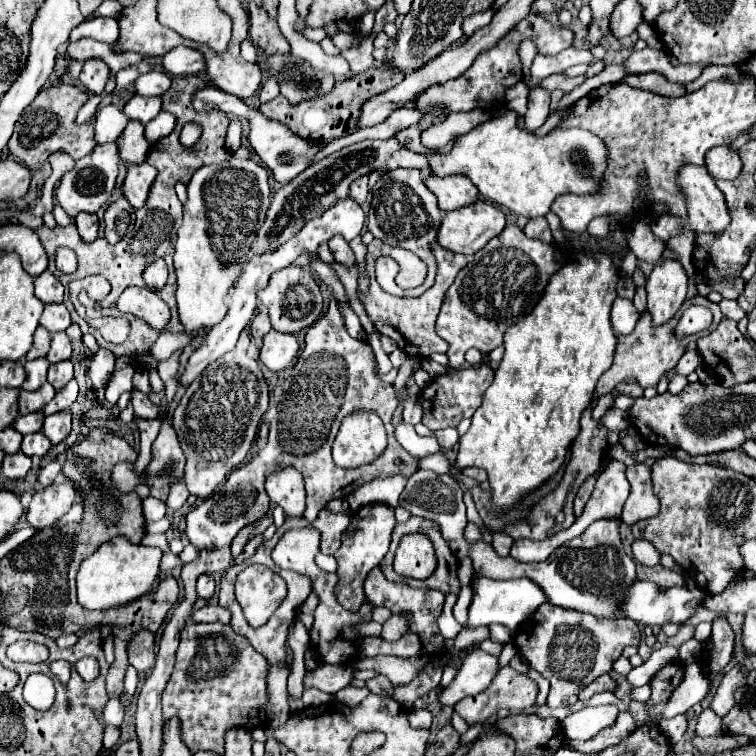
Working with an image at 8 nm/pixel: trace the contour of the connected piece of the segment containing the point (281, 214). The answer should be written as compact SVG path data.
M389 138L389 140L365 140L359 144L351 144L351 146L345 146L337 152L329 154L327 158L315 162L313 166L303 170L295 180L291 180L289 184L281 186L275 192L273 202L267 210L265 224L257 232L259 240L257 240L257 244L253 244L255 254L275 250L283 242L293 238L305 222L309 222L315 216L321 216L329 206L335 204L337 198L345 198L349 194L351 182L355 178L359 178L361 174L369 174L373 170L395 170L395 168L427 170L429 160L423 154L415 154L407 148L401 148L395 138Z

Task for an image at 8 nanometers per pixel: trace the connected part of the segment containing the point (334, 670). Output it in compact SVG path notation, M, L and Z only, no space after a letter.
M321 664L313 672L307 672L303 678L303 688L317 688L327 694L335 694L351 682L353 670L349 664Z

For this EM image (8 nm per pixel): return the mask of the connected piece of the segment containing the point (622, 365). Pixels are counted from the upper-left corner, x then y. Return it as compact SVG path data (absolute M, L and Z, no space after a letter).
M705 296L687 298L685 304L681 304L681 308L677 310L677 314L673 316L673 320L669 320L669 322L665 322L665 324L661 324L661 326L655 326L653 320L651 320L651 316L649 316L649 312L643 312L641 318L639 318L639 322L637 322L637 326L635 326L635 330L633 330L631 334L627 334L627 336L617 336L617 350L615 350L613 366L599 378L599 382L597 382L597 394L599 394L599 396L609 394L609 392L613 390L613 386L619 384L619 382L625 380L625 378L635 378L641 388L657 386L659 380L661 380L661 376L663 376L669 368L675 368L675 366L677 366L677 362L679 362L679 358L683 356L683 352L687 350L689 342L691 342L691 340L699 340L699 338L705 334L705 332L701 332L701 334L695 334L695 336L689 336L689 338L683 338L683 340L673 338L673 328L675 328L675 324L677 324L677 320L681 318L681 314L683 314L691 304L707 306L707 308L713 312L713 324L711 324L705 332L713 332L713 330L719 326L719 322L723 320L721 308L719 308L717 304L713 304L711 300L707 300Z

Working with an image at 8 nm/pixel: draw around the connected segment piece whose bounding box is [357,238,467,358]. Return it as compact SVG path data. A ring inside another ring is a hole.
M373 240L367 246L367 276L369 276L369 288L367 292L359 292L357 290L357 298L361 300L367 316L373 320L373 326L377 328L377 332L391 336L397 346L401 346L411 358L419 356L419 358L429 358L435 352L447 352L447 342L443 338L437 336L435 332L435 320L443 302L443 296L447 292L447 288L453 284L455 274L459 274L459 270L465 266L467 258L455 252L449 252L445 248L441 248L439 244L431 244L431 252L437 260L437 280L433 284L433 288L429 288L425 294L421 294L419 298L399 298L399 296L391 296L387 292L383 292L379 288L379 284L375 282L375 274L373 274L373 264L379 256L387 254L387 244L383 240ZM433 328L433 332L431 332Z

